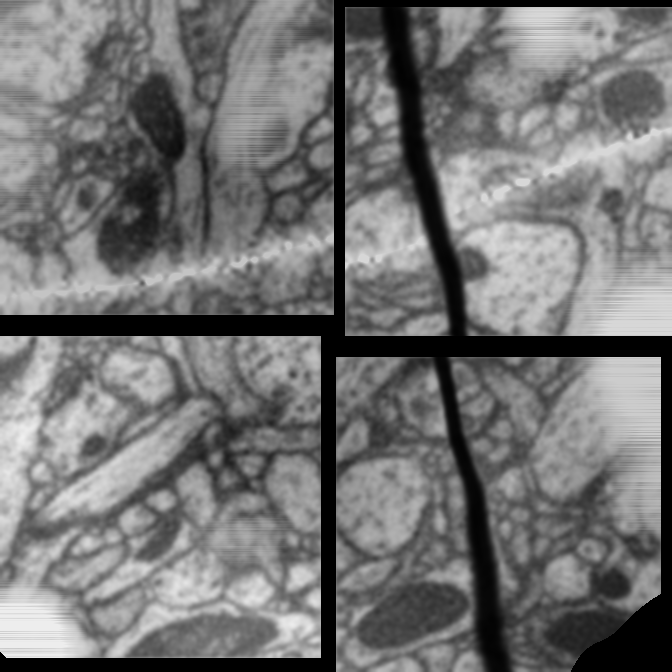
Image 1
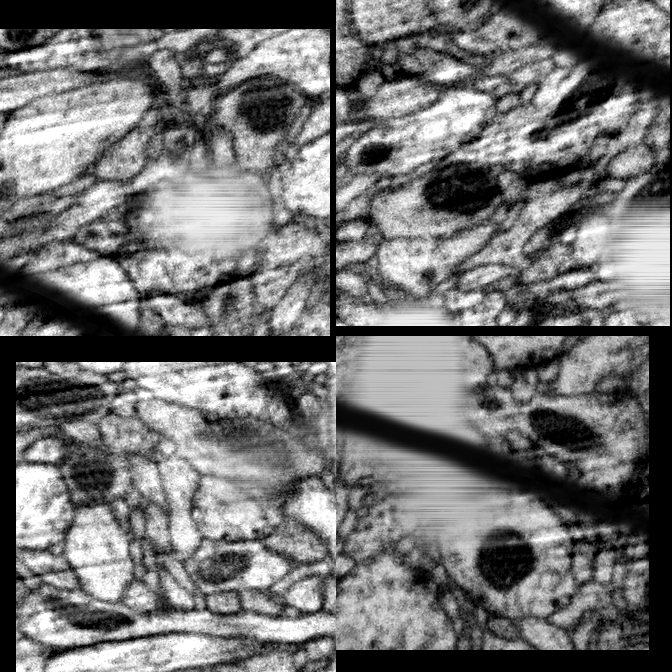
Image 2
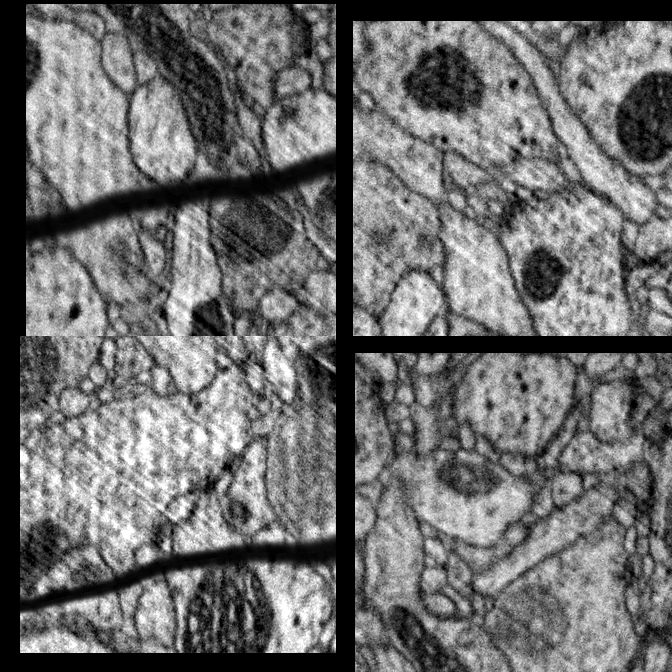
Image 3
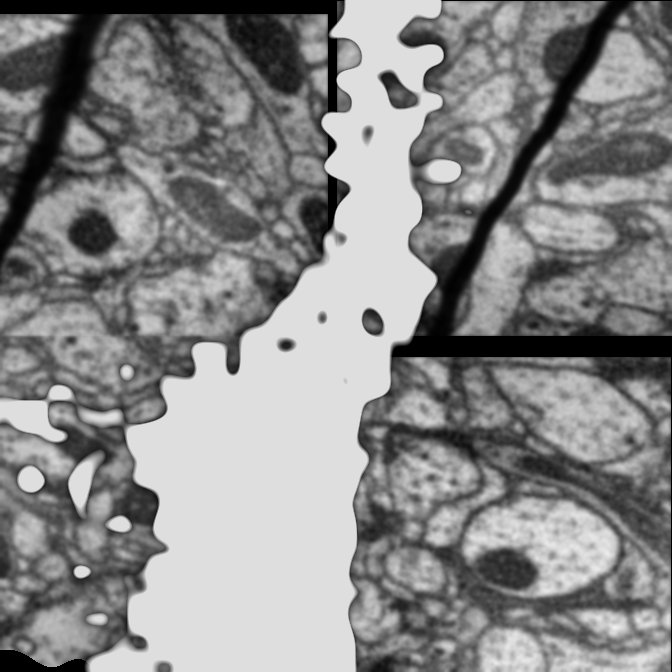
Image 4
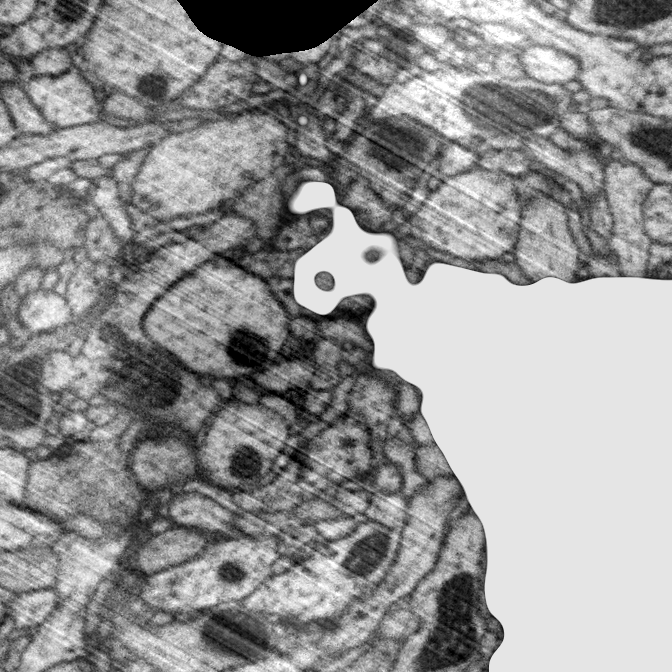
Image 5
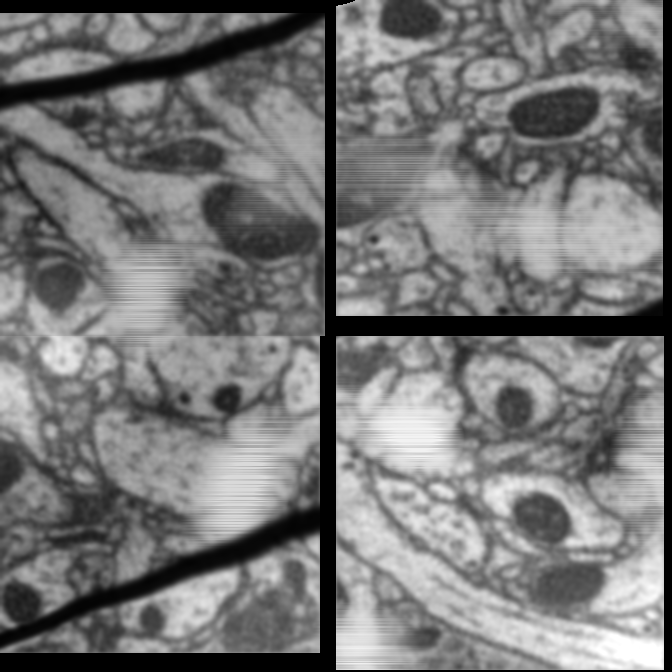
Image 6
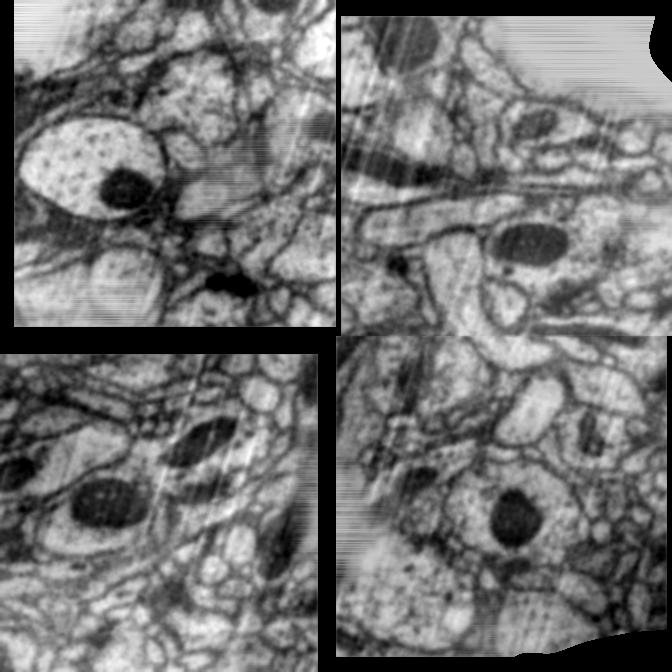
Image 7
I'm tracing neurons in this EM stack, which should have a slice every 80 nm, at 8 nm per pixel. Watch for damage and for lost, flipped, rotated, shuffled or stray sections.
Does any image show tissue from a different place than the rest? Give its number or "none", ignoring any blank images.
3

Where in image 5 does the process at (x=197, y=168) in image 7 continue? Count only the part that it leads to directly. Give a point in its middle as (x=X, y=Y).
(x=348, y=333)

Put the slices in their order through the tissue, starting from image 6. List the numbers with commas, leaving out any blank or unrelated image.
6, 1, 5, 2, 7, 4

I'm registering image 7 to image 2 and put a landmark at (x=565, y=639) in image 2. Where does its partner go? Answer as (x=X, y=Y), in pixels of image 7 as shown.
(x=586, y=581)

